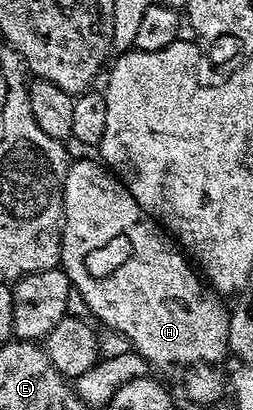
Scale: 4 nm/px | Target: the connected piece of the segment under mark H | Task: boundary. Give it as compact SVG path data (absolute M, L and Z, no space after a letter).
M78 160L75 164L73 161L67 167L60 225L60 264L72 288L83 296L89 315L107 324L111 333L126 337L129 347L142 355L154 370L169 364L217 365L218 360L227 359L230 313L227 305L222 305L223 297L204 287L203 277L166 229L146 213L105 164L94 160Z

